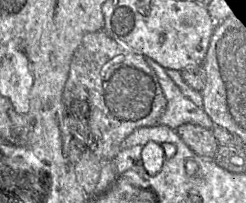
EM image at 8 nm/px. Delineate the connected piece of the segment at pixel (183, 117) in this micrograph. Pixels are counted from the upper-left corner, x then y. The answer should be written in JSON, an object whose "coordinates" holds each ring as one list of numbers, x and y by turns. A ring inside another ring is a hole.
{"coordinates":[[145,57,146,62,155,72,162,91,167,99,167,107,158,124,176,130,182,124,196,124,212,130,215,123,205,112,187,98,173,80,167,75,166,70,154,60]]}

